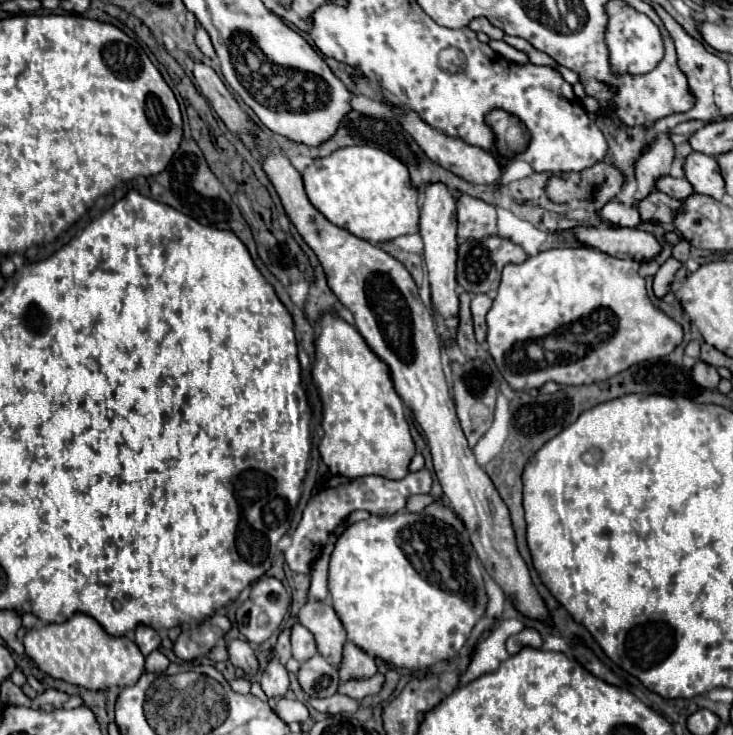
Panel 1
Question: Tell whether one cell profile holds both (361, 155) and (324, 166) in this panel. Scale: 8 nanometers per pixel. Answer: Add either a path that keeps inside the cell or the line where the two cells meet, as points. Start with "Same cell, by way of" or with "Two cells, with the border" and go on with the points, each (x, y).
Same cell, by way of (342, 154)

